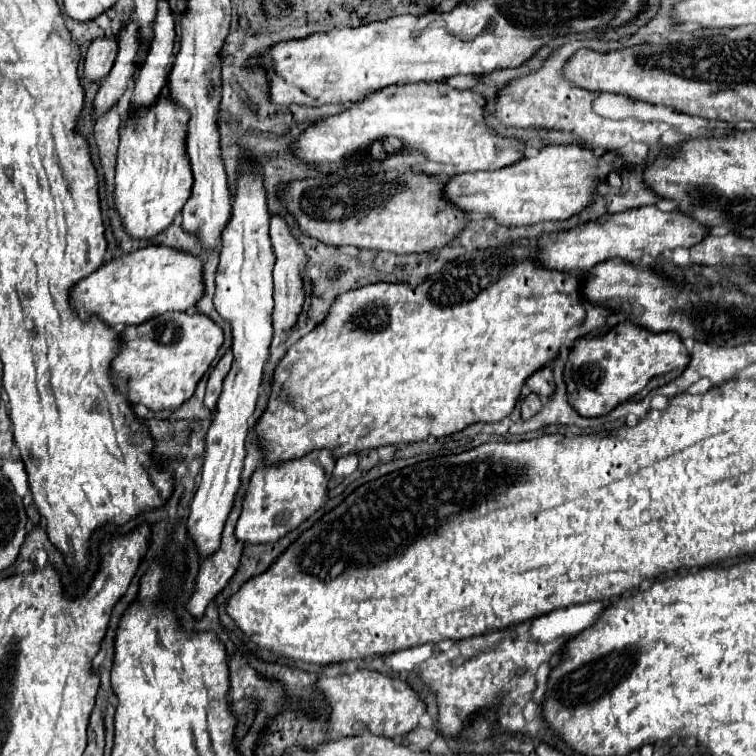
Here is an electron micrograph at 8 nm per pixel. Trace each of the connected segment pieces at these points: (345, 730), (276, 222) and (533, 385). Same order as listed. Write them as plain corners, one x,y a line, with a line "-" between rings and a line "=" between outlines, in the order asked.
359,669
349,675
323,677
317,683
319,691
325,695
325,703
331,709
329,727
337,735
351,737
369,731
371,735
395,737
407,735
419,725
419,717
425,713
427,705
411,689
411,685
399,677
391,677
371,669
=
271,215
271,229
269,229
269,237
271,237
271,243
273,243
273,253
277,257
277,263
275,263
275,269
273,269
273,283
275,283
275,293
273,293
273,299
275,299
275,309
273,309
273,341
271,341
271,357
269,357
269,371
265,375
265,383
263,383
263,393
259,395
259,401
257,401
257,409
253,413
253,425
257,423
257,419
261,417
261,413
265,411
267,407
267,399
269,399
269,393
271,393
271,381
273,381
273,369
277,365
277,361
285,355
285,333
291,331
299,319
299,313
303,309
303,301
305,301
305,287
303,287
303,269
309,261
307,253
303,251
303,247
297,243
297,239
291,235
287,223
283,217
279,215
=
545,367
545,369
539,369
537,373
533,373
529,379
527,379
527,387
537,393
539,397
547,399
555,393
555,379
553,379
553,371
551,367

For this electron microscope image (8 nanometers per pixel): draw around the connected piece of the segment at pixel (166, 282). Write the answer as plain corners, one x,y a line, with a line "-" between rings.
147,245
143,249
137,249
133,253
121,255
117,259
111,259
109,263
101,265
97,271
93,271
89,277
81,279
73,287
71,305
77,309
77,313
85,319
91,315
101,317
109,327
127,327
127,325
141,325
153,317
159,317
169,311
187,311
193,307
205,293
203,285
203,263
191,253
169,247
169,245

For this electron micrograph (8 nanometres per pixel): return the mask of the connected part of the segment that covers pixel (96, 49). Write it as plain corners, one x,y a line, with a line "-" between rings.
105,35
97,37
89,45
89,51
85,57
85,69
83,69
85,79
99,81
101,77
105,77
115,63
117,51
119,51
119,45
117,45
115,37
105,37

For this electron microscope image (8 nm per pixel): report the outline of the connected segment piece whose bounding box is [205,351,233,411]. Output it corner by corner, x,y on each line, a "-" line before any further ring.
227,351
227,353
219,359
219,363
215,365
215,369
213,369
211,375
209,375
207,393
205,393
205,407
211,409
211,411
213,411
215,405
217,405
217,399
219,399
219,393
221,393
221,387
223,387
223,379
225,379
227,373
229,373
231,361
233,361
231,351

